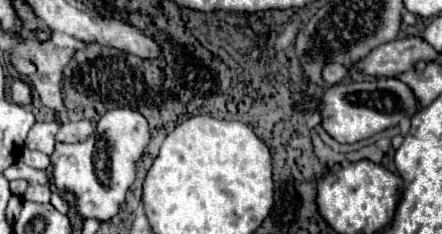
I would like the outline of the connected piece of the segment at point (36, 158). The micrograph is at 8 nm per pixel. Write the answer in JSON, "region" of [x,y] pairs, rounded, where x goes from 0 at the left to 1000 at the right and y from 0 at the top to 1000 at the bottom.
{"region":[[[54,632],[45,684],[54,701],[63,701],[68,718],[81,718],[81,726],[104,726],[113,709],[113,675],[86,641],[68,641],[68,632]]]}

